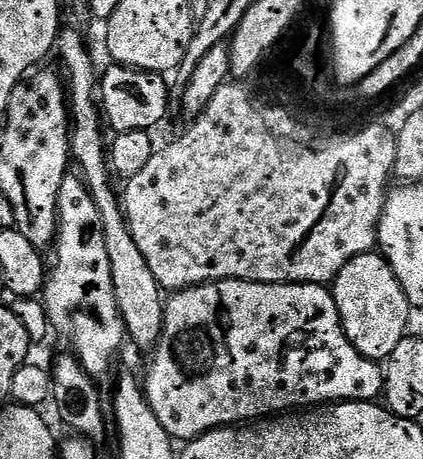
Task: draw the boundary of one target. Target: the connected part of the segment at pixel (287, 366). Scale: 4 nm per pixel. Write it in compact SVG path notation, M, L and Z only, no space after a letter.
M220 280L214 284L200 284L197 288L174 292L165 305L165 329L151 359L153 361L149 364L145 380L143 376L145 397L155 410L159 422L163 422L163 430L167 430L167 434L177 442L192 442L198 436L215 432L218 428L260 422L274 414L285 414L290 410L309 410L314 406L332 406L342 401L376 401L385 391L382 365L378 361L368 360L366 356L359 354L359 350L355 350L341 325L341 315L333 300L333 293L324 284L256 284L250 280Z

